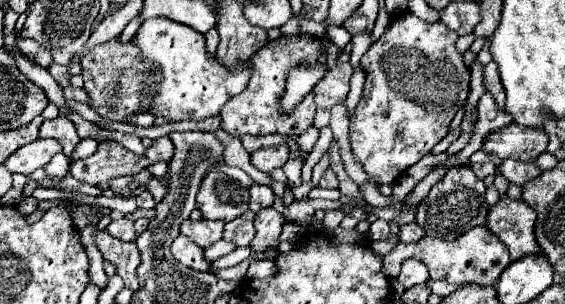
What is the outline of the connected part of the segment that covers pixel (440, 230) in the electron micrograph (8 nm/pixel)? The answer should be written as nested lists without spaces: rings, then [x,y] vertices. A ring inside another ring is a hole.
[[[452,166],[444,174],[442,180],[438,180],[426,198],[416,208],[416,222],[422,226],[422,230],[434,238],[442,240],[454,240],[462,232],[468,232],[474,226],[480,226],[486,222],[488,204],[484,198],[486,184],[484,180],[476,178],[470,166]]]

